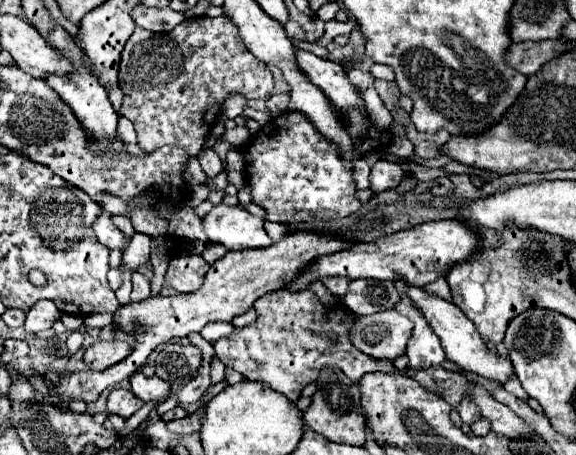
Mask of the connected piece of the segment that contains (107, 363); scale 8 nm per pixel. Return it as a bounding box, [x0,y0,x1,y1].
[84,341,132,371]

